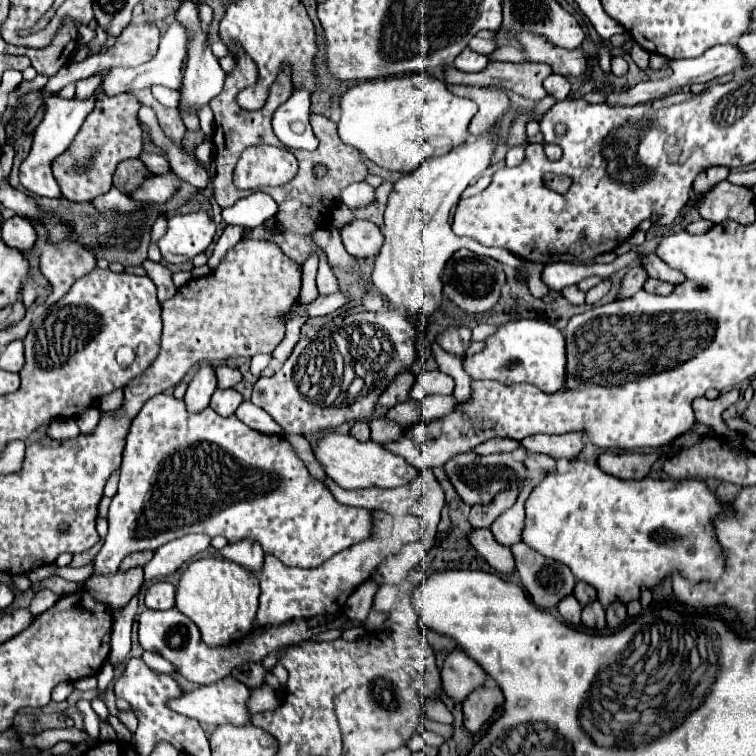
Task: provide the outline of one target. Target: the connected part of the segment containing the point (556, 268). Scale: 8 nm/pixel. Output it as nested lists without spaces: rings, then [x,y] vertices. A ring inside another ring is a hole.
[[[631,250],[629,254],[617,256],[617,260],[613,264],[593,264],[593,266],[581,266],[581,264],[547,264],[541,272],[541,280],[545,282],[547,288],[559,292],[565,286],[577,284],[581,278],[591,276],[591,274],[599,274],[603,278],[609,278],[613,272],[625,268],[629,262],[633,262],[635,258],[639,258],[640,254]]]

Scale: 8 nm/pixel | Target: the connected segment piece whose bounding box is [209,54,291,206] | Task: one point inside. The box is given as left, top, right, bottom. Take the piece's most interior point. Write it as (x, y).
(236, 128)

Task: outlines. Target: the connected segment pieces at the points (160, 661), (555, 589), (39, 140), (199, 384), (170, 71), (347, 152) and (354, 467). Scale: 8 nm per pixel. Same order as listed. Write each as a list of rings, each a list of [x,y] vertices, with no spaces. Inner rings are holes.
[[[143,652],[143,662],[153,670],[153,672],[161,672],[161,674],[173,674],[175,668],[159,654],[153,654],[153,652]]]
[[[523,542],[511,546],[511,552],[525,590],[541,610],[549,610],[573,594],[577,580],[563,562],[545,558]]]
[[[43,92],[43,98],[47,100],[47,112],[45,112],[41,124],[35,128],[33,146],[31,146],[29,156],[21,164],[19,178],[21,178],[21,184],[29,192],[35,192],[35,194],[41,194],[41,196],[49,196],[49,198],[59,198],[61,192],[59,192],[59,186],[57,186],[57,182],[55,182],[55,178],[51,174],[51,162],[57,156],[61,156],[69,148],[69,144],[73,142],[73,138],[79,132],[85,116],[93,108],[93,96],[89,100],[85,100],[85,102],[77,102],[77,100],[63,100],[63,98],[51,96],[49,92]]]
[[[203,366],[191,380],[187,394],[185,394],[185,404],[187,404],[187,412],[189,414],[199,414],[209,406],[209,400],[213,396],[213,392],[217,390],[217,380],[215,380],[215,372],[209,366]]]
[[[175,20],[167,32],[161,36],[161,44],[159,44],[159,52],[157,56],[143,64],[143,66],[137,66],[137,68],[111,68],[109,74],[105,76],[103,80],[103,90],[105,94],[109,96],[115,96],[115,94],[121,94],[121,92],[129,92],[129,90],[137,90],[137,88],[151,88],[153,84],[163,84],[167,88],[179,88],[179,80],[183,78],[183,62],[187,58],[187,44],[189,44],[189,34],[187,34],[187,28]]]
[[[311,114],[311,126],[313,126],[315,136],[319,138],[319,148],[315,152],[291,150],[295,154],[295,158],[299,160],[297,176],[283,186],[265,187],[263,190],[279,204],[279,212],[277,212],[279,226],[277,228],[281,232],[273,234],[271,228],[267,230],[267,226],[265,226],[263,234],[249,234],[249,230],[247,230],[247,234],[243,236],[243,238],[267,238],[267,240],[275,242],[279,248],[283,248],[283,254],[287,258],[291,258],[293,262],[297,262],[299,266],[303,266],[303,262],[307,260],[309,254],[325,256],[325,252],[315,244],[311,234],[321,226],[329,226],[333,210],[341,204],[341,190],[345,186],[349,186],[351,182],[361,182],[369,174],[365,160],[361,158],[361,152],[355,150],[353,146],[343,144],[341,138],[337,136],[337,124],[335,122],[331,122],[323,114]],[[315,164],[325,164],[329,168],[329,174],[325,178],[315,178],[313,176]]]
[[[329,432],[325,438],[313,446],[317,460],[325,466],[325,472],[331,480],[335,480],[343,490],[363,490],[363,488],[397,488],[411,484],[417,478],[415,466],[403,462],[393,452],[387,452],[383,446],[375,442],[359,442],[353,436]]]

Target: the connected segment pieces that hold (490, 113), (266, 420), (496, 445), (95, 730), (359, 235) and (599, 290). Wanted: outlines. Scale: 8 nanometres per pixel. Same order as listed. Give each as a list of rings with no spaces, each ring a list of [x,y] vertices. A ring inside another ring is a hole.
[[[449,86],[449,90],[461,98],[469,98],[479,106],[479,112],[469,124],[471,134],[485,134],[499,126],[499,120],[507,114],[511,102],[503,90],[487,90],[477,86]]]
[[[243,402],[237,408],[235,416],[241,422],[245,422],[247,426],[251,426],[253,430],[257,430],[257,432],[263,432],[263,434],[279,434],[279,436],[283,434],[281,428],[271,420],[271,416],[265,410],[261,410],[259,406],[255,406],[253,402]]]
[[[493,438],[479,446],[475,446],[475,454],[493,454],[493,452],[513,452],[515,448],[521,448],[517,440],[511,438]]]
[[[79,700],[79,702],[77,702],[77,708],[79,708],[79,710],[81,710],[81,714],[83,714],[85,732],[87,732],[89,736],[97,738],[97,736],[99,736],[99,716],[93,712],[91,704],[89,704],[87,700]]]
[[[353,220],[341,230],[345,250],[355,258],[375,260],[383,246],[383,234],[379,226],[367,220]]]
[[[603,280],[601,284],[597,284],[595,288],[591,288],[591,290],[587,292],[587,300],[585,300],[585,304],[589,304],[589,306],[597,304],[609,290],[611,290],[611,280]]]

